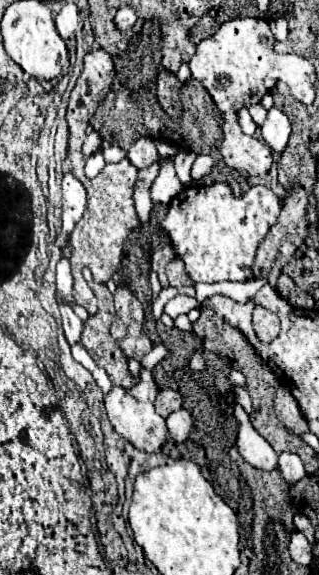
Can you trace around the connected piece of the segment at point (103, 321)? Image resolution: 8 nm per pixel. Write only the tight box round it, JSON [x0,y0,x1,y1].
[81,269,137,389]

